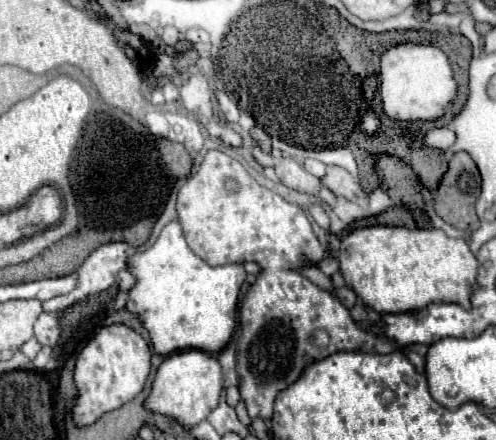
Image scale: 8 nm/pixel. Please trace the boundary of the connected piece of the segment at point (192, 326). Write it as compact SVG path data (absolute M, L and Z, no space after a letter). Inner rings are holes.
M169 222L155 244L143 252L135 252L129 256L129 272L135 276L135 284L127 292L125 308L135 314L143 328L149 332L151 346L157 354L171 354L177 350L203 350L209 354L221 352L235 328L235 310L237 310L237 296L241 284L245 282L245 268L243 264L225 264L225 266L209 266L205 260L195 256L195 252L187 246L183 238L183 230L179 222Z

